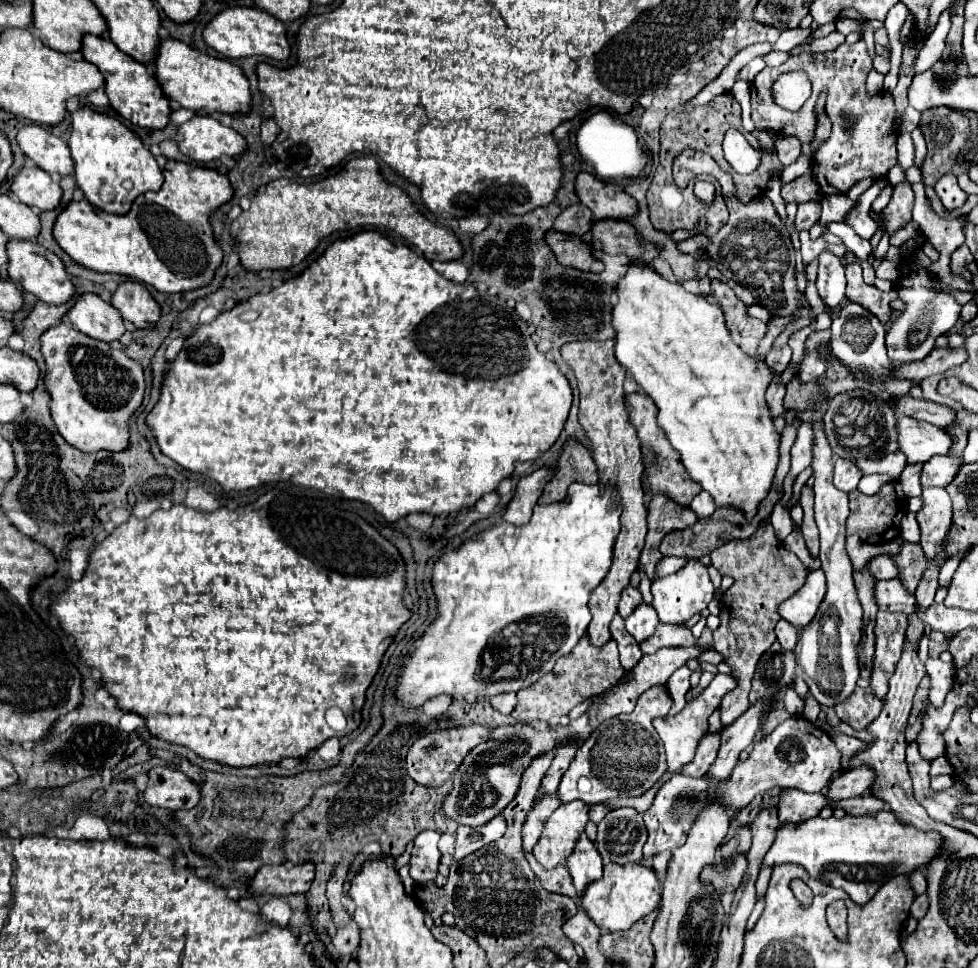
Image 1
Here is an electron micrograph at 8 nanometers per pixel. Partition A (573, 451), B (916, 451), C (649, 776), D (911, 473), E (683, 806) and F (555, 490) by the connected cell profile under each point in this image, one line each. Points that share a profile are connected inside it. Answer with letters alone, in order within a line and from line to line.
A F
B
C
D
E

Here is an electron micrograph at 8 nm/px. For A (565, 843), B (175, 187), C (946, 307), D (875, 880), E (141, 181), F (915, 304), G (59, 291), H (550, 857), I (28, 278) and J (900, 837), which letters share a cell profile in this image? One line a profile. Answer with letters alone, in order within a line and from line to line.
A H
B
C F
D J
E
G I

